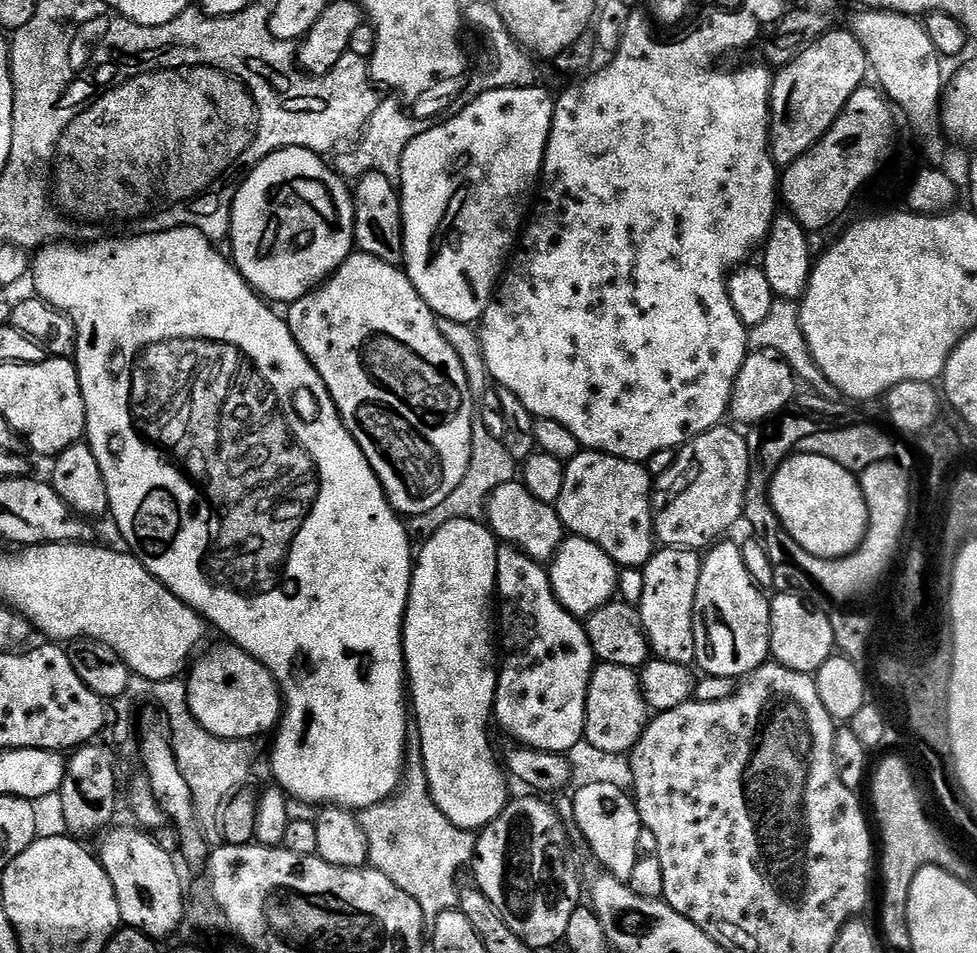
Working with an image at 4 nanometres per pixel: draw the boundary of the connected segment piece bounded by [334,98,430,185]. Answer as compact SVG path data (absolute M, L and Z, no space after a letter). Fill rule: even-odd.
M381 99L378 110L374 110L368 123L364 125L362 135L351 145L353 148L349 152L335 153L337 156L334 168L341 177L359 178L366 172L377 172L392 184L399 185L402 154L406 154L406 146L410 146L410 142L414 142L414 138L418 138L418 134L426 131L430 124L428 120L413 116L411 112L405 110L399 99L391 99Z

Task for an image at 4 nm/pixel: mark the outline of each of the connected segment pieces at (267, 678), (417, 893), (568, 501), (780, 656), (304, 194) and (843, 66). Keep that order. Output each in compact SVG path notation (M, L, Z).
M224 646L208 652L186 676L188 705L194 718L210 734L223 740L252 740L263 732L271 733L282 715L280 687L272 672L241 648Z
M412 742L405 747L404 770L399 788L382 802L363 809L358 819L368 839L368 864L386 874L386 878L390 878L390 882L394 882L398 890L406 890L406 894L410 894L410 898L418 902L425 921L437 920L443 912L451 912L459 905L460 888L456 884L456 875L464 863L464 867L469 863L470 854L475 853L477 833L454 826L454 822L450 822L450 818L446 818L446 814L442 814L442 810L438 810L438 806L432 801L419 743Z
M581 450L574 459L565 463L562 494L554 507L560 516L560 521L571 535L594 542L611 560L615 560L617 565L640 568L647 564L654 551L650 499L653 487L653 477L649 475L643 463L608 456L605 452Z
M780 592L771 597L770 603L770 656L775 663L795 672L815 674L837 651L834 626L830 626L830 615L812 604L807 604L792 592Z
M283 148L277 152L271 152L267 158L257 164L245 175L240 184L239 190L232 203L232 227L230 229L230 241L232 240L231 259L239 270L240 275L244 278L244 283L252 287L252 291L259 294L265 301L273 302L277 300L283 306L290 306L295 300L301 298L312 291L313 288L324 283L333 272L337 272L342 266L342 262L347 256L352 255L354 251L354 222L356 221L356 205L354 203L353 193L350 191L343 179L331 167L324 165L325 157L323 155L311 152L305 148Z
M829 30L812 43L801 47L792 57L793 60L781 72L775 73L772 82L770 151L773 162L780 170L790 167L795 160L802 158L802 154L806 154L828 133L830 126L834 126L834 122L842 114L846 102L850 102L850 98L859 88L865 87L867 80L864 79L869 79L870 76L866 50L852 30Z

